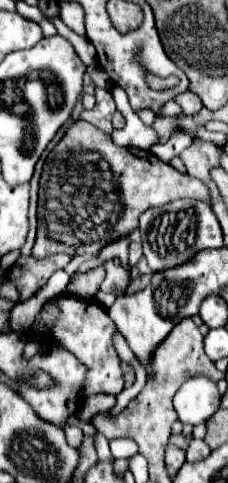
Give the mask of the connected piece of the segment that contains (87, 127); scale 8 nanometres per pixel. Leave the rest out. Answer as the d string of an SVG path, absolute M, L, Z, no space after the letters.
M88 121L68 127L54 151L48 153L38 189L38 231L32 247L34 259L56 253L98 255L98 251L138 227L138 215L174 199L200 199L210 203L206 185L188 173L162 163L154 153L136 147L118 147L110 135Z

